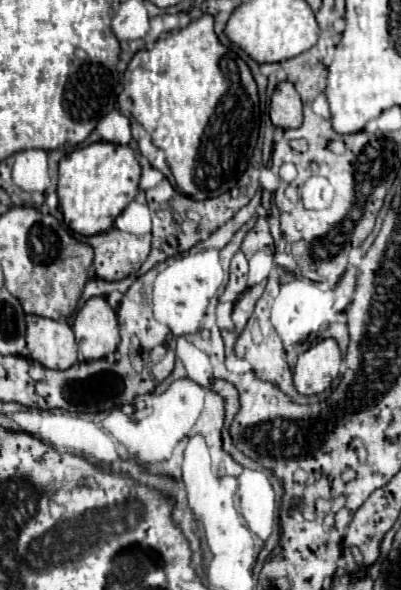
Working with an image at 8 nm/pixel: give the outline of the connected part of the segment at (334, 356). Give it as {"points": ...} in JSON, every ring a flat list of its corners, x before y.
{"points":[[323,338,299,356,293,380,301,394,319,394,339,376,339,368,341,352,337,340]]}

